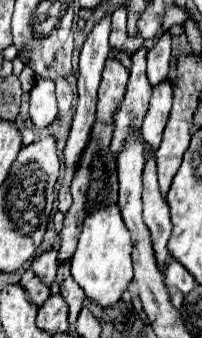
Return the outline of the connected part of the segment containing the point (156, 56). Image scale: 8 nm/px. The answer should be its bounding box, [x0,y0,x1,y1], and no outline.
[148,31,172,85]

